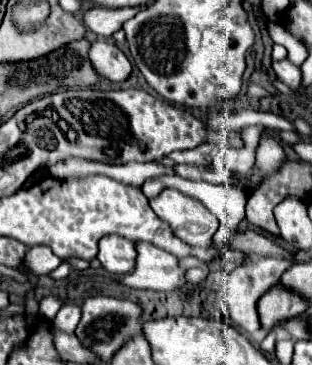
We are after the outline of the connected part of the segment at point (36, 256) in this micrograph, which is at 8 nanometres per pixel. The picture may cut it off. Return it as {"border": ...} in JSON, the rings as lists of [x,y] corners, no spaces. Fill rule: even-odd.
{"border":[[[33,246],[31,250],[27,250],[27,256],[23,260],[23,268],[33,274],[35,278],[45,276],[49,272],[53,272],[63,260],[59,256],[53,254],[51,248],[45,246]]]}

